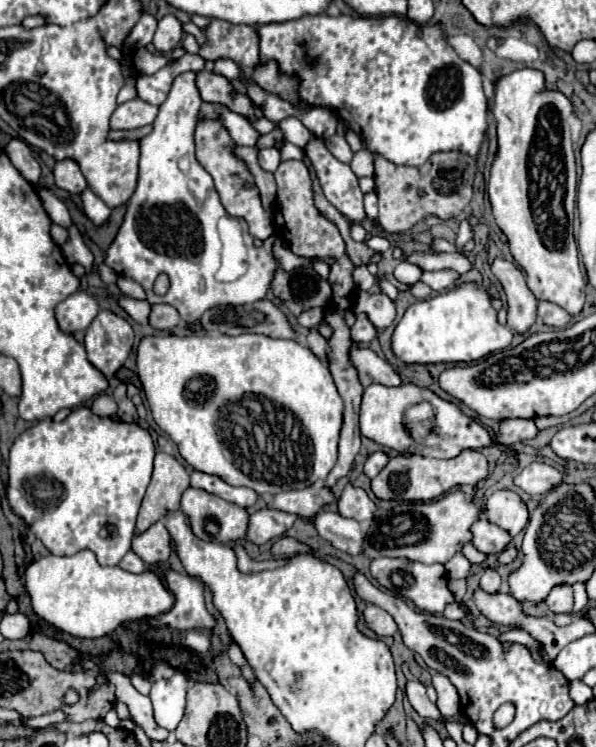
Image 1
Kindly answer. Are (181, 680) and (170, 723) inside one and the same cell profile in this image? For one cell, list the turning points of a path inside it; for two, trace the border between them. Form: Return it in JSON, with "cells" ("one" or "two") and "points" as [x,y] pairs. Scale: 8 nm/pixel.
{"cells":"one","points":[[171,702]]}

